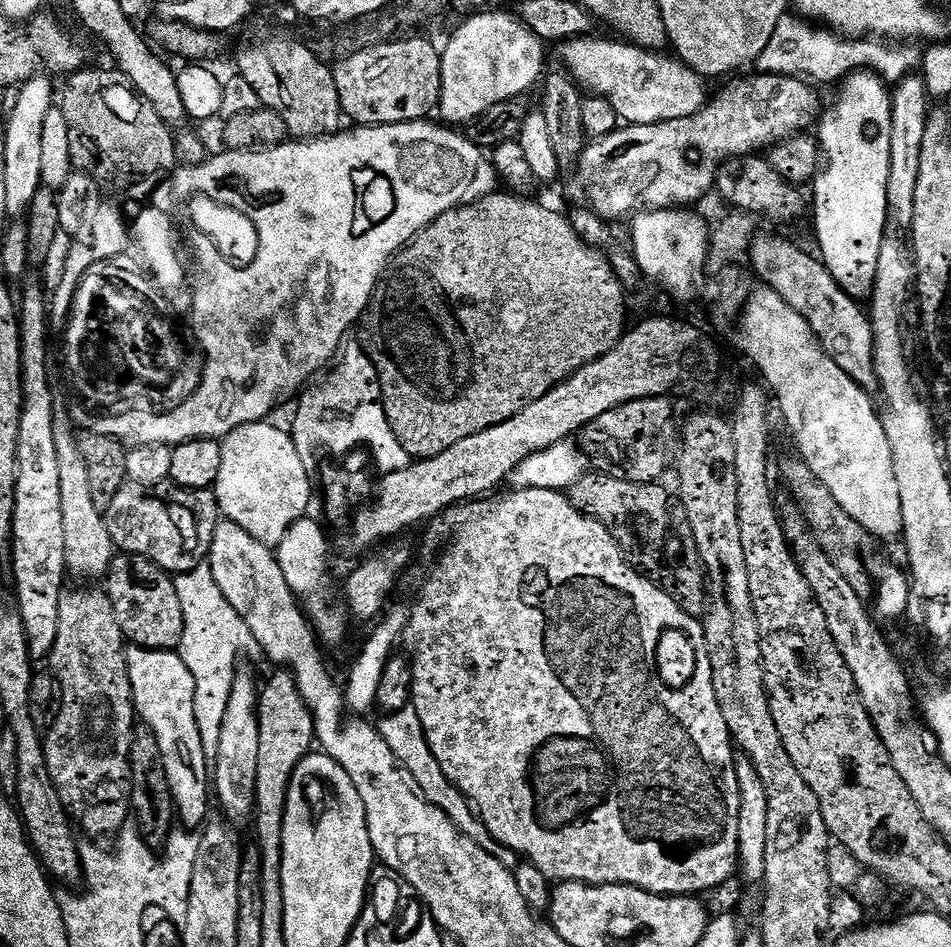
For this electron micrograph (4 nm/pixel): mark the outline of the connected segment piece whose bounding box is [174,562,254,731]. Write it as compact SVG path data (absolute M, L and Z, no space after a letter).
M209 563L181 571L175 578L175 589L182 603L184 630L178 649L187 669L195 674L195 720L199 730L204 724L222 724L237 677L236 660L242 648L252 648L252 631L221 592Z

